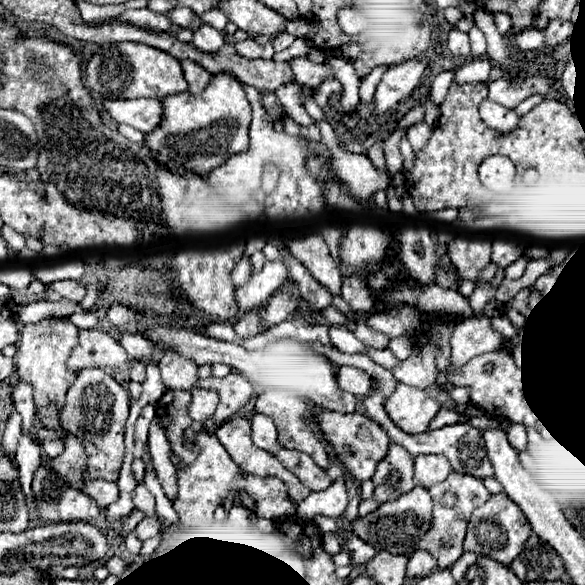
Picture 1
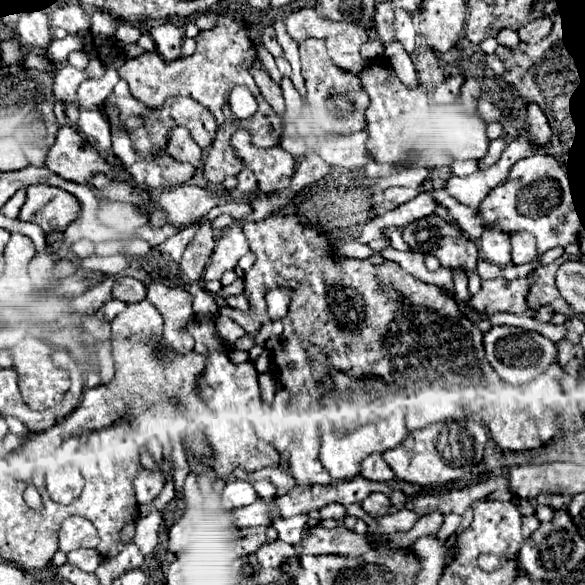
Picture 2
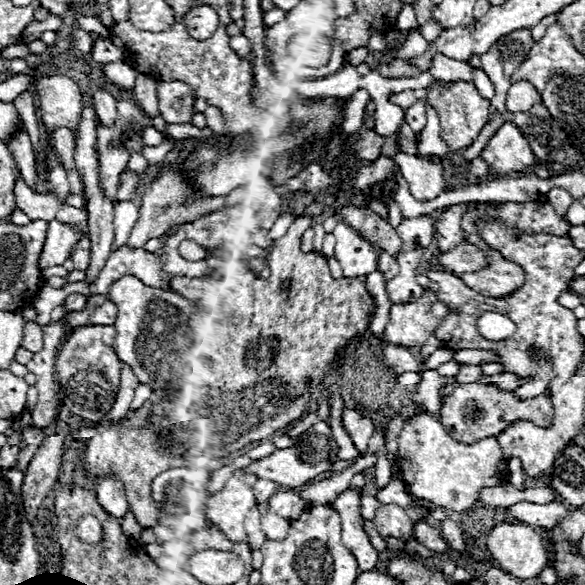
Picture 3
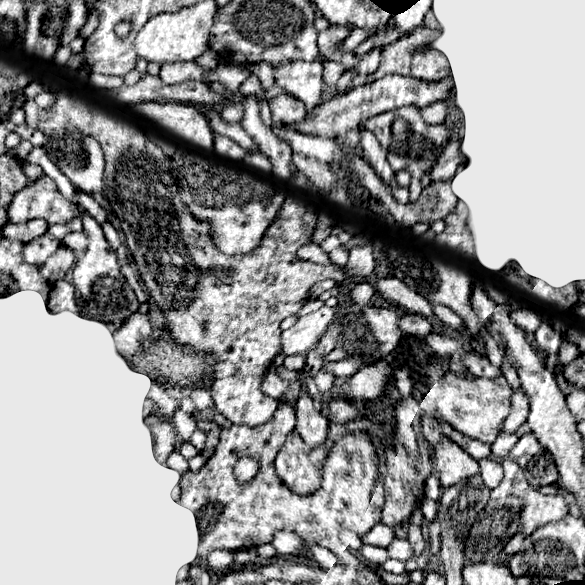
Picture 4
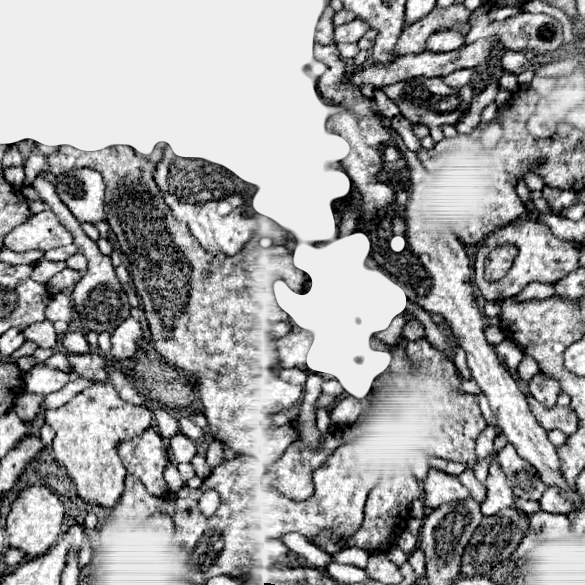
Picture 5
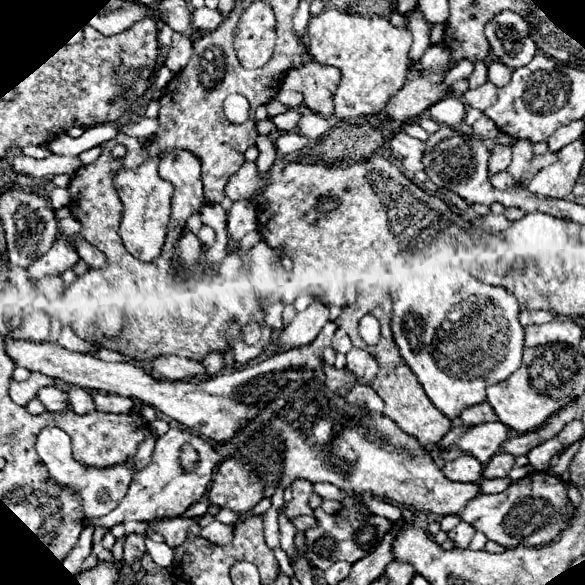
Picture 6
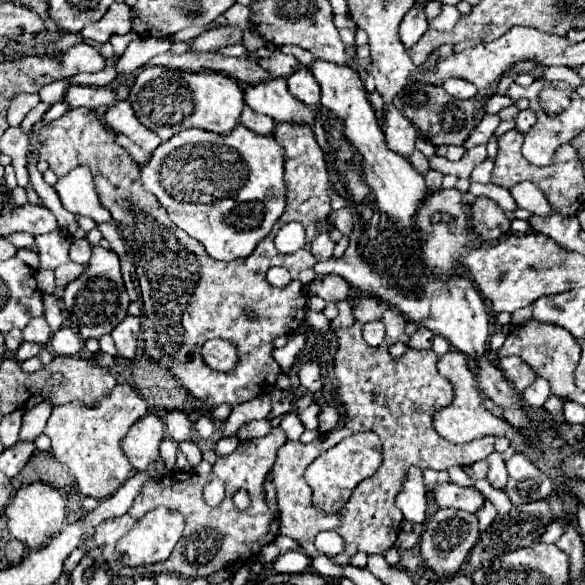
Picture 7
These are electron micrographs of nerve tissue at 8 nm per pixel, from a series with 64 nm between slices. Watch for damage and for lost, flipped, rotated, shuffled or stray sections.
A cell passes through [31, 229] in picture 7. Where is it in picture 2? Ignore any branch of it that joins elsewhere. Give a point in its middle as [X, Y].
[497, 294]

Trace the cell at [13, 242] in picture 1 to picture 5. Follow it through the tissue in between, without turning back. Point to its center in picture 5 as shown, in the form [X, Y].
[77, 262]

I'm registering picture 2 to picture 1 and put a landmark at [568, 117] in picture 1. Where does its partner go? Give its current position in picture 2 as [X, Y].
[15, 560]

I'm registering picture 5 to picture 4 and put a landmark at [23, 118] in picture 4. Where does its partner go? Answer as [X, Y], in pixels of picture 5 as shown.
[26, 153]

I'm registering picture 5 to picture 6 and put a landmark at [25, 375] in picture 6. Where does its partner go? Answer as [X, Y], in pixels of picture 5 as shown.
[550, 432]

